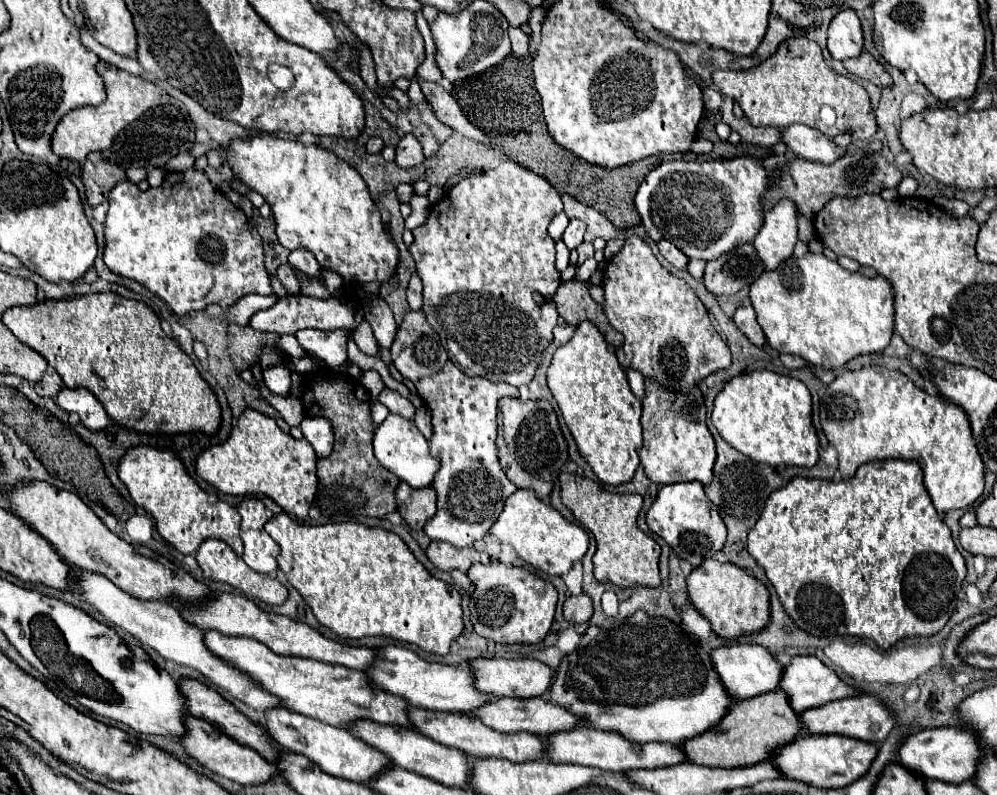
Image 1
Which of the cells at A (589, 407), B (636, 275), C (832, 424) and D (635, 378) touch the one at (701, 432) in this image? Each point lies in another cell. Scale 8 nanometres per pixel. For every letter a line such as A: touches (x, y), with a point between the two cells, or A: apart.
A: touches (641, 433)
B: touches (669, 389)
C: apart
D: touches (645, 389)

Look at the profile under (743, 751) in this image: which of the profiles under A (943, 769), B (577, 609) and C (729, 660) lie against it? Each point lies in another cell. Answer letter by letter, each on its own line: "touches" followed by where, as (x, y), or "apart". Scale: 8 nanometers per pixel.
A: apart
B: apart
C: touches (755, 696)

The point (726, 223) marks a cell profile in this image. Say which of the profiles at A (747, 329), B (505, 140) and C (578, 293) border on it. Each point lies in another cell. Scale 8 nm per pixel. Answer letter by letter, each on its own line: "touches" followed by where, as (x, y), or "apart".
A: apart
B: touches (638, 187)
C: apart

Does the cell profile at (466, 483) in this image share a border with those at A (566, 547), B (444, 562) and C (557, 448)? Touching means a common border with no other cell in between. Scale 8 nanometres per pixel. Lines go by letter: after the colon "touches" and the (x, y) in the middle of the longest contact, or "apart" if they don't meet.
A: touches (502, 510)
B: touches (451, 545)
C: touches (497, 444)

